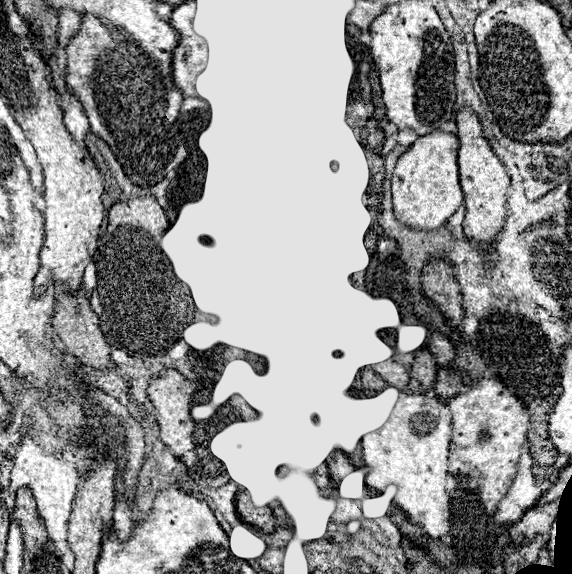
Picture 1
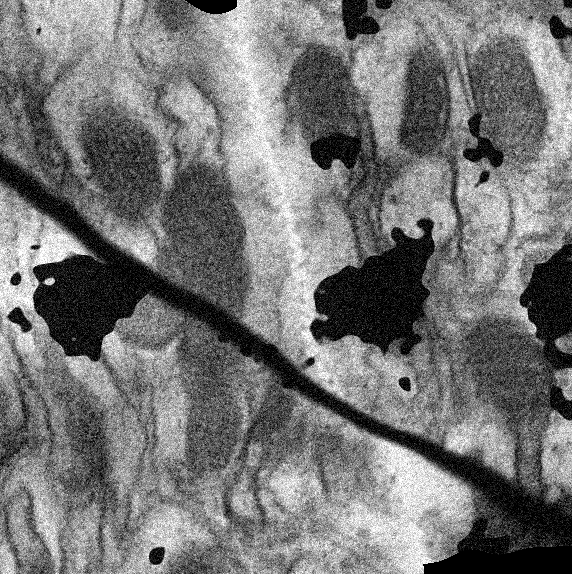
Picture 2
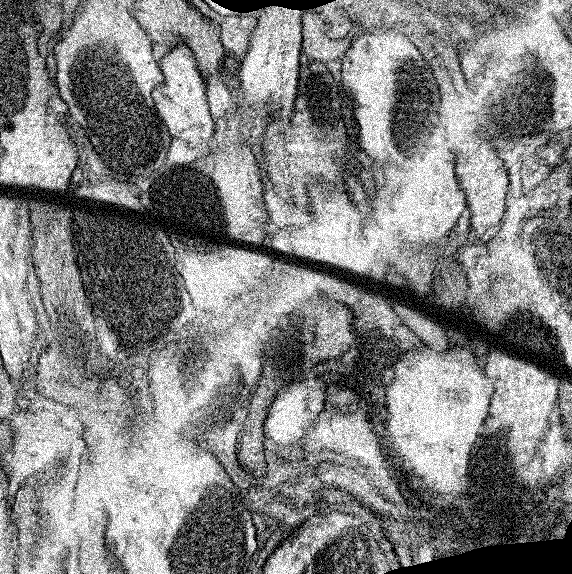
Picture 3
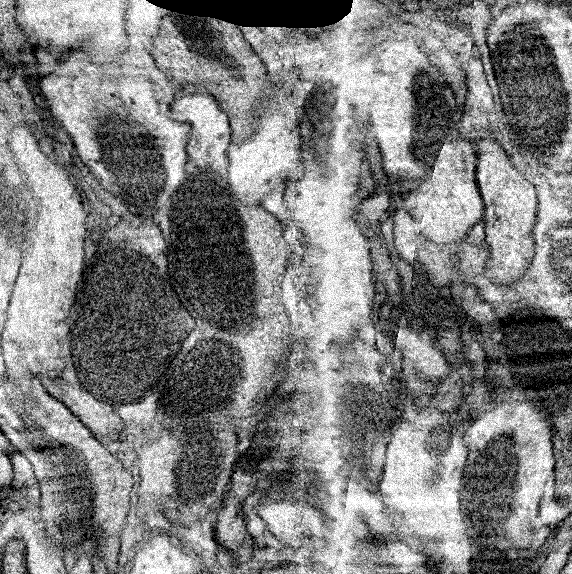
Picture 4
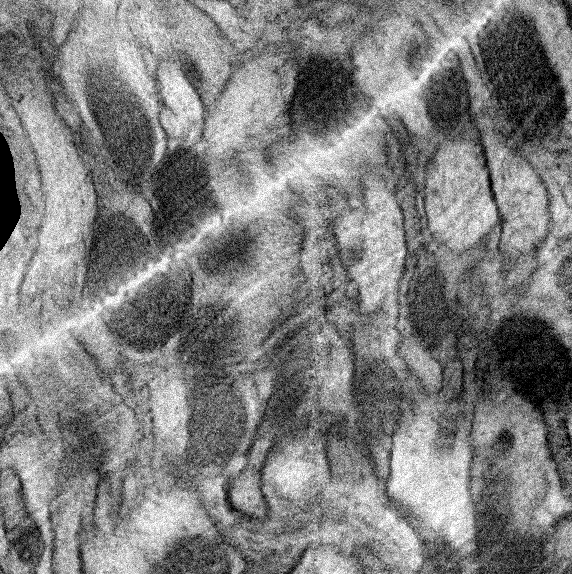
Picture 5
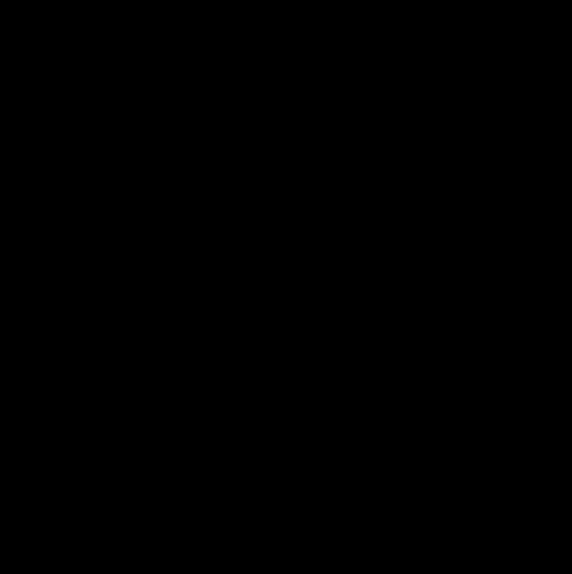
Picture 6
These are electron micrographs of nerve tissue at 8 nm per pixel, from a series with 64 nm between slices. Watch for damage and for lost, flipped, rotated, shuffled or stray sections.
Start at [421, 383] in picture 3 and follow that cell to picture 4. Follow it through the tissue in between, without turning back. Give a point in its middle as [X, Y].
[422, 493]

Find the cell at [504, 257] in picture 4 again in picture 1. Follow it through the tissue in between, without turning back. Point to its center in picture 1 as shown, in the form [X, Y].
[483, 178]

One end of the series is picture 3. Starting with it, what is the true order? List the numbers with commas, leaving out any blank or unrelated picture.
3, 1, 5, 2, 4

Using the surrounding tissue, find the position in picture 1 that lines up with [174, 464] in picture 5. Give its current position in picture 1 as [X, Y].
[184, 480]

